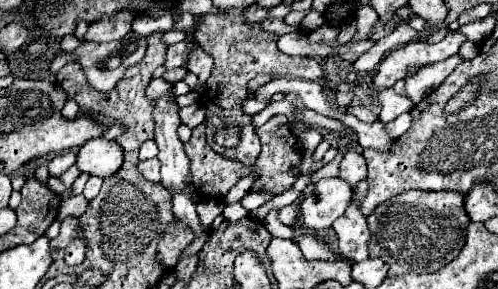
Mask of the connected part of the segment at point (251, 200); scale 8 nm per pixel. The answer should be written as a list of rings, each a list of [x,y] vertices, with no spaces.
[[[250,192],[250,194],[246,194],[244,198],[242,198],[242,204],[248,208],[248,210],[256,210],[256,208],[260,208],[262,204],[266,204],[268,200],[272,200],[274,198],[274,194],[254,194],[254,192]]]

